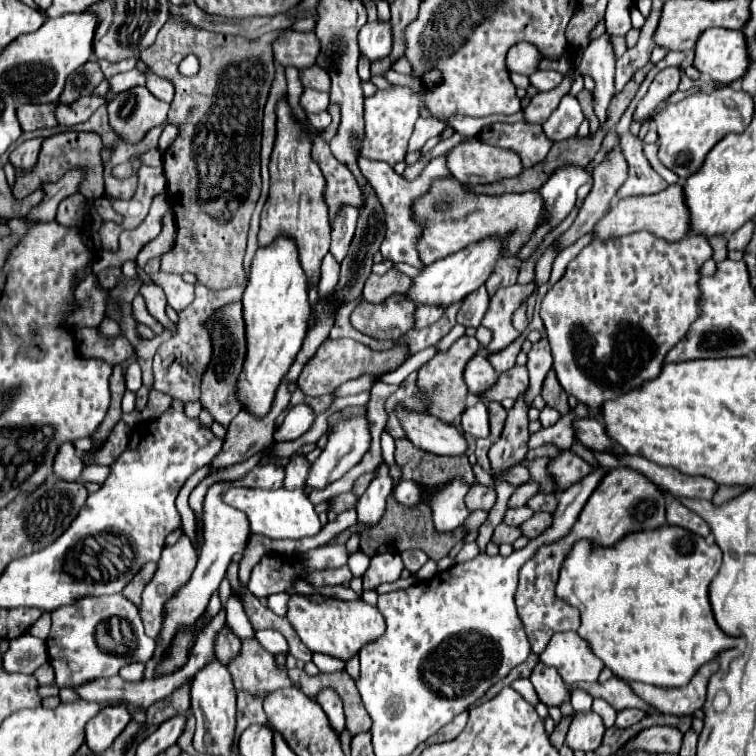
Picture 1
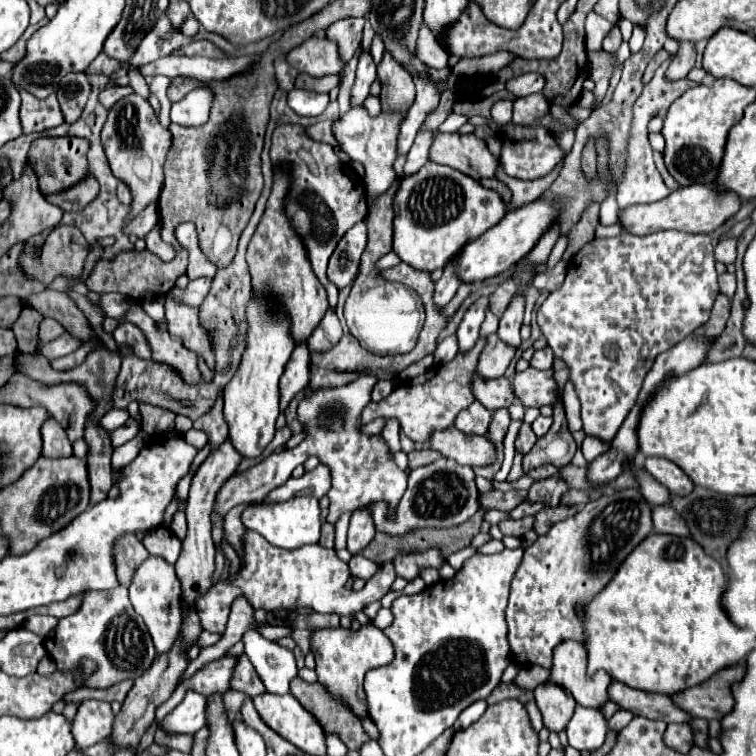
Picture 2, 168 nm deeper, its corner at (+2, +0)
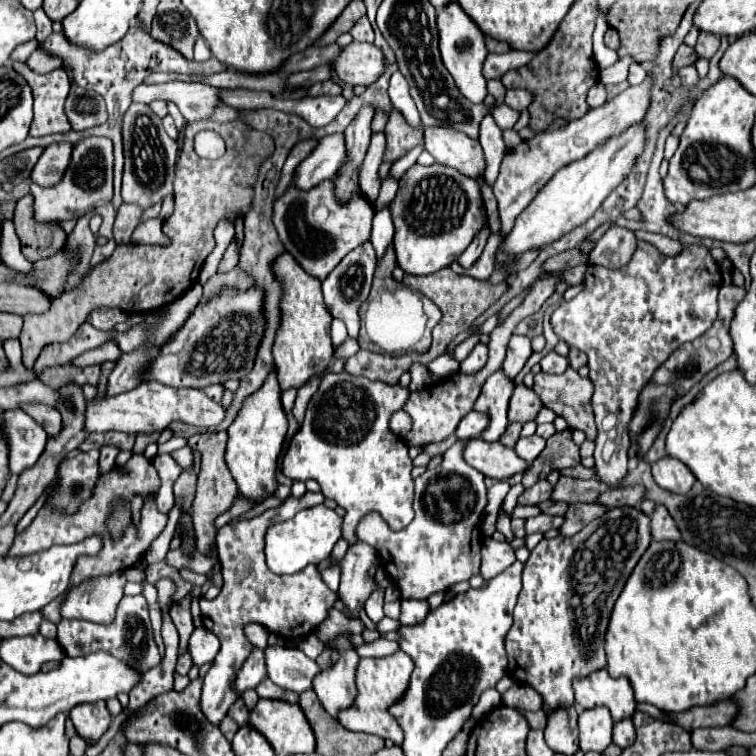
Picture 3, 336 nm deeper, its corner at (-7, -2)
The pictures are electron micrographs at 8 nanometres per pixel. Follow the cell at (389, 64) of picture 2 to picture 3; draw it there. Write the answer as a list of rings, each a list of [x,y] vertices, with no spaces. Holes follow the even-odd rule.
[[[394,111],[386,123],[384,129],[386,135],[386,151],[382,163],[394,163],[400,157],[404,157],[412,147],[416,147],[422,141],[422,131],[412,129],[402,113]]]

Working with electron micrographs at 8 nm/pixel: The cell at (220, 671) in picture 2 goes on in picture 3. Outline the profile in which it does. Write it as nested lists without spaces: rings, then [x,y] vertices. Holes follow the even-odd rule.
[[[254,649],[254,653],[248,657],[246,665],[238,671],[238,681],[236,689],[242,693],[244,689],[254,689],[262,679],[266,677],[266,661],[264,661],[264,651]]]

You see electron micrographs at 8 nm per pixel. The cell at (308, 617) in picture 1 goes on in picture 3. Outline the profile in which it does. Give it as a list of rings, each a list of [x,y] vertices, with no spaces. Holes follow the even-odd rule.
[[[402,651],[396,653],[394,657],[384,657],[384,659],[360,659],[358,677],[356,677],[358,701],[354,701],[354,705],[350,709],[346,709],[346,713],[338,713],[338,723],[344,729],[376,735],[382,739],[392,739],[394,745],[402,745],[402,741],[404,741],[402,729],[396,723],[396,719],[388,713],[388,707],[402,699],[402,695],[408,689],[412,671],[414,671],[414,663]]]

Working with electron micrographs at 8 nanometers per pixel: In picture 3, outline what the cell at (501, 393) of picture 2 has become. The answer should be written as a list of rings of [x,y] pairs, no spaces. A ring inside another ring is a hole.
[[[516,385],[514,393],[512,393],[512,399],[510,399],[508,419],[518,421],[518,423],[534,421],[540,407],[542,407],[542,401],[532,389],[528,389],[526,385]]]

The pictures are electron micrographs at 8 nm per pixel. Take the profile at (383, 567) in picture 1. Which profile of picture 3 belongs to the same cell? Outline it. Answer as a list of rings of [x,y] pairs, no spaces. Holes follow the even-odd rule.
[[[306,493],[302,499],[294,499],[292,495],[278,509],[268,509],[252,519],[238,519],[226,523],[216,537],[218,559],[224,575],[224,587],[214,599],[200,599],[202,623],[208,631],[212,631],[220,639],[220,651],[204,677],[202,687],[202,711],[210,719],[210,723],[220,725],[222,717],[228,713],[230,705],[240,697],[234,689],[236,673],[252,653],[254,645],[244,635],[246,623],[260,623],[268,633],[278,633],[284,639],[298,639],[316,631],[316,627],[328,617],[328,609],[338,599],[338,593],[330,591],[322,581],[320,573],[314,565],[310,569],[302,569],[296,575],[274,575],[266,569],[264,559],[264,535],[266,529],[274,523],[282,523],[292,519],[298,511],[310,509],[324,503],[322,493]]]

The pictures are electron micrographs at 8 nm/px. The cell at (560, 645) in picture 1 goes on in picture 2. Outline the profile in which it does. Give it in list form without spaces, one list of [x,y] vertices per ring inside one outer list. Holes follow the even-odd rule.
[[[561,641],[553,649],[551,681],[567,689],[583,707],[599,707],[605,703],[611,677],[605,671],[587,675],[585,649],[579,641]]]

